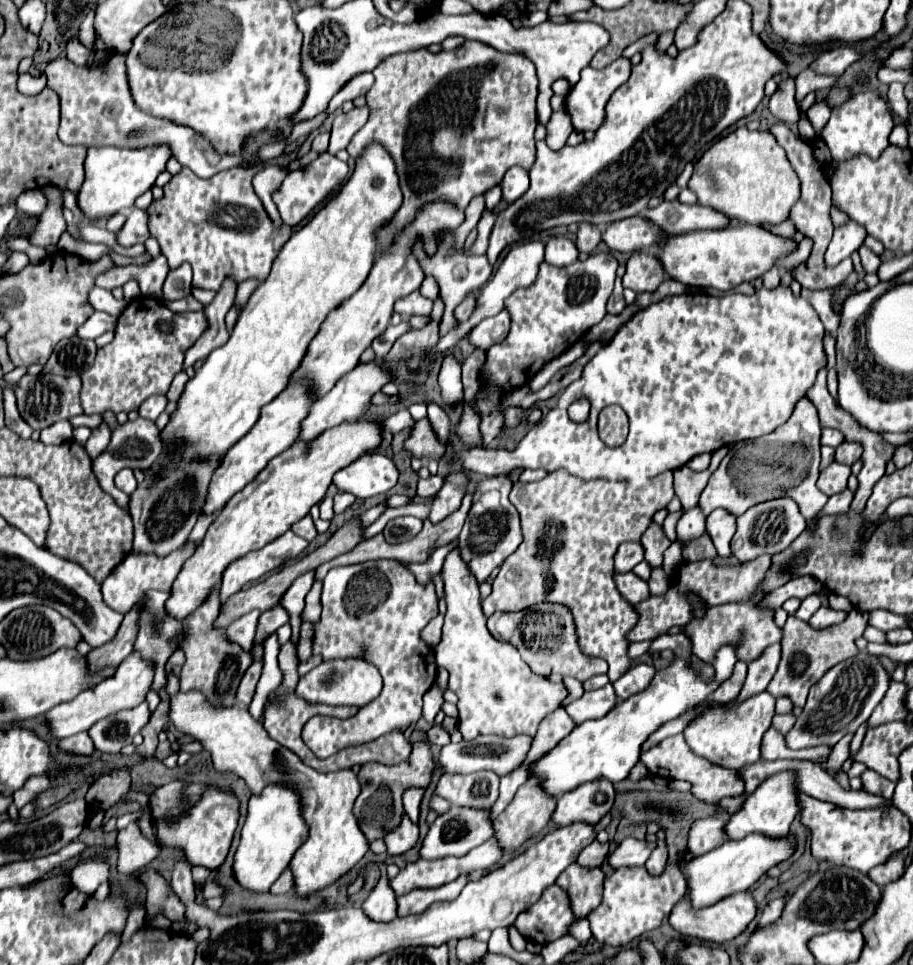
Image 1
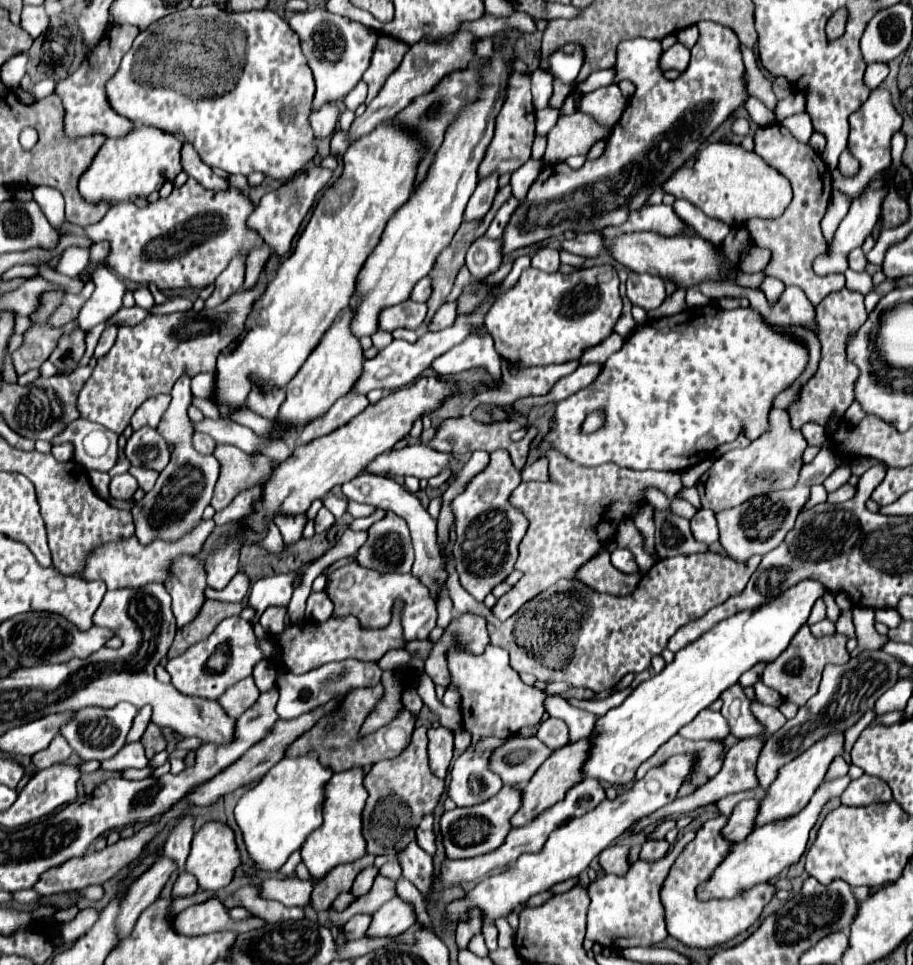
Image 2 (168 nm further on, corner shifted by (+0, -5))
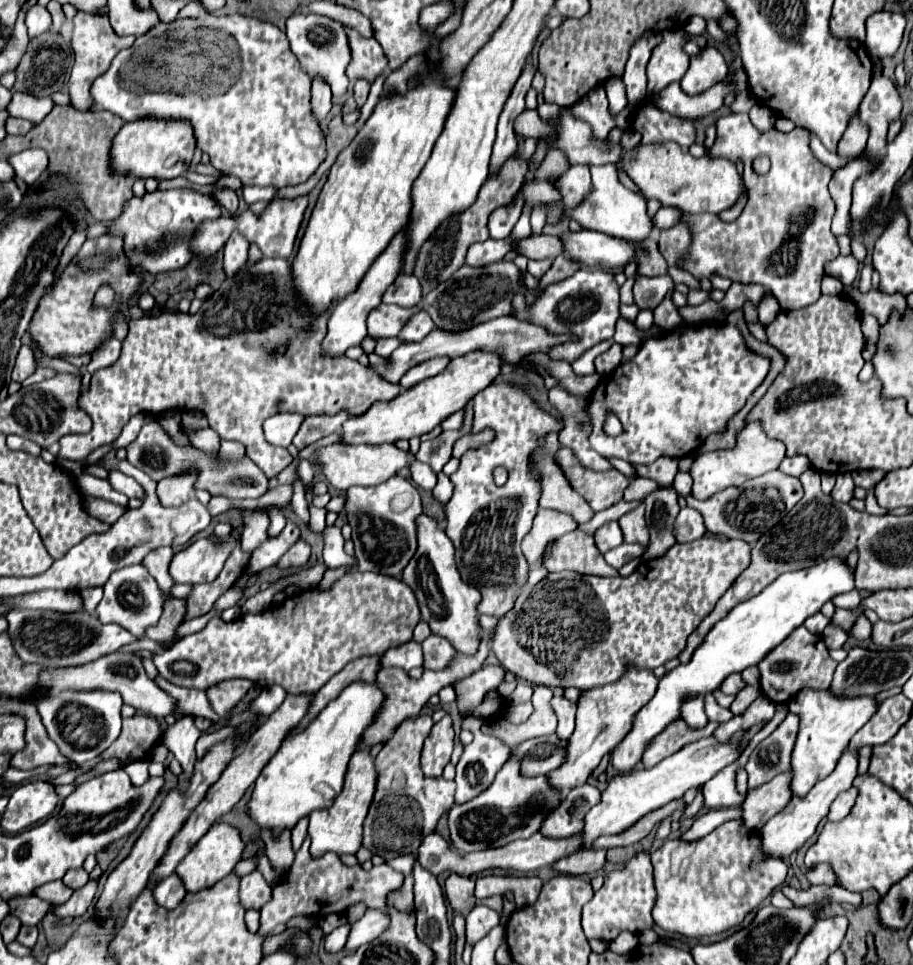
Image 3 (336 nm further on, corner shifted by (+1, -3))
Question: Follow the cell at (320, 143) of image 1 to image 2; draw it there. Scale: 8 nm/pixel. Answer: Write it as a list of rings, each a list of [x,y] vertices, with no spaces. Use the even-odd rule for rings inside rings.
[[[327,103],[323,105],[321,109],[315,109],[311,111],[311,127],[313,127],[313,133],[315,133],[315,139],[325,139],[333,133],[335,125],[337,125],[337,119],[339,119],[339,109],[335,103]]]

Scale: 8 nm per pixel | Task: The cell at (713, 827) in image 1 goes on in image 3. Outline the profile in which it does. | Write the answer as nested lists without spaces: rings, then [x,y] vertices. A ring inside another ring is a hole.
[[[782,773],[776,775],[770,783],[764,783],[746,793],[746,799],[740,805],[744,827],[748,827],[750,831],[758,831],[768,819],[772,819],[780,809],[784,809],[784,805],[792,797],[788,781],[790,773]]]

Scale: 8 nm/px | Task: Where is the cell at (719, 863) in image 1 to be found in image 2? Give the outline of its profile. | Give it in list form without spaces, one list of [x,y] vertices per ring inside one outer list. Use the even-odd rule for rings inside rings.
[[[849,775],[833,779],[833,781],[823,781],[817,787],[815,795],[811,797],[811,801],[807,803],[805,809],[801,809],[799,813],[795,813],[787,819],[779,819],[779,821],[767,823],[763,827],[757,827],[745,841],[731,845],[731,851],[725,857],[725,861],[717,867],[717,873],[713,873],[713,877],[705,885],[701,885],[699,897],[701,899],[709,899],[709,897],[731,899],[733,895],[739,895],[741,891],[745,891],[745,889],[761,883],[761,881],[769,881],[769,879],[777,877],[785,867],[791,867],[793,863],[797,863],[799,857],[805,853],[809,833],[811,833],[813,825],[817,823],[823,805],[829,799],[839,797],[847,789],[850,782],[851,777]]]

